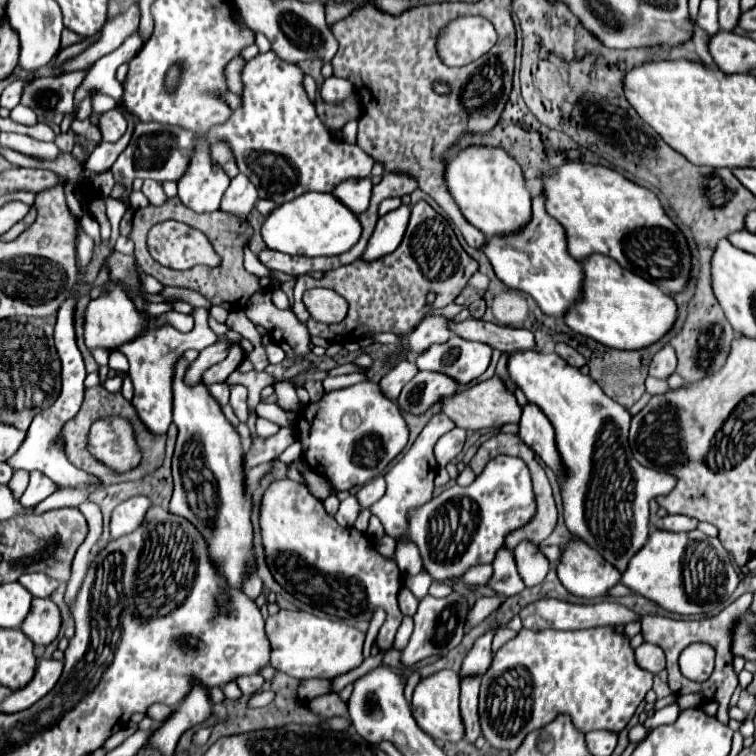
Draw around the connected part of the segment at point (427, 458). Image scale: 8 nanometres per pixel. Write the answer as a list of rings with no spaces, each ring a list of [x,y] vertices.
[[[435,414],[427,426],[423,428],[423,432],[419,434],[419,438],[415,440],[415,444],[407,450],[407,454],[385,474],[385,482],[387,482],[387,492],[385,496],[371,506],[371,514],[375,514],[383,528],[385,528],[385,534],[391,536],[391,538],[399,538],[401,532],[407,530],[407,514],[415,508],[421,508],[423,504],[427,504],[427,500],[433,498],[433,480],[437,476],[437,470],[439,470],[439,464],[435,460],[435,454],[433,454],[433,448],[437,444],[437,440],[447,434],[449,430],[453,430],[455,424],[445,416],[445,414]]]

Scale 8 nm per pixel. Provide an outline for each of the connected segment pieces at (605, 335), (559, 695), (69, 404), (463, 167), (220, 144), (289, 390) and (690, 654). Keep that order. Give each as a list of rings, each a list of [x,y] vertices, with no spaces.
[[[595,254],[583,260],[585,298],[567,312],[565,324],[607,348],[639,350],[659,342],[677,320],[677,302],[649,280],[621,268],[613,258]]]
[[[587,628],[579,632],[555,632],[555,630],[519,630],[519,634],[509,640],[493,658],[491,668],[483,674],[481,694],[479,694],[479,718],[481,732],[493,748],[505,748],[515,752],[523,738],[551,722],[557,714],[569,714],[573,724],[583,730],[611,730],[621,732],[637,706],[645,698],[647,690],[653,686],[653,674],[639,668],[635,660],[635,650],[625,632],[611,628]]]
[[[71,296],[63,302],[63,306],[57,312],[57,324],[55,324],[55,334],[53,334],[55,348],[57,348],[57,354],[59,354],[59,360],[61,360],[61,394],[59,394],[59,398],[55,400],[53,406],[49,406],[47,410],[39,412],[33,418],[31,426],[27,428],[23,444],[7,460],[7,464],[13,470],[17,470],[17,468],[41,470],[43,474],[47,474],[57,484],[57,488],[75,488],[75,486],[99,488],[101,480],[97,476],[89,474],[89,472],[83,472],[83,470],[75,468],[67,460],[63,450],[49,450],[49,444],[59,444],[61,442],[61,426],[79,412],[81,402],[83,402],[83,392],[85,392],[85,386],[83,386],[85,366],[83,366],[83,358],[81,358],[81,352],[77,348],[77,338],[75,338],[75,306],[77,306],[77,296]]]
[[[469,146],[469,148],[461,150],[453,160],[447,162],[445,180],[447,180],[447,188],[449,188],[451,196],[459,204],[463,216],[475,228],[479,228],[485,236],[505,236],[505,234],[509,236],[511,232],[519,232],[519,228],[523,228],[523,224],[527,224],[527,220],[531,220],[531,196],[525,188],[525,178],[521,174],[521,166],[511,156],[507,156],[507,152],[501,148]]]
[[[217,140],[211,150],[213,150],[211,156],[215,158],[215,162],[217,162],[219,166],[223,166],[223,170],[225,170],[231,178],[237,176],[239,170],[237,170],[237,164],[235,164],[235,154],[231,152],[231,146],[227,144],[227,140]]]
[[[275,382],[273,384],[274,391],[277,394],[277,404],[285,410],[291,410],[295,412],[299,407],[299,399],[296,395],[296,389],[293,383],[290,382]]]
[[[689,644],[679,656],[683,676],[695,682],[703,682],[705,678],[711,676],[713,662],[715,662],[715,650],[709,644]]]

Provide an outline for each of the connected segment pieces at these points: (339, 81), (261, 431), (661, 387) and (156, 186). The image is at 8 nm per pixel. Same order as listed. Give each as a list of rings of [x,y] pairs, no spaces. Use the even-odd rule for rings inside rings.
[[[327,78],[321,86],[321,98],[327,100],[329,104],[339,104],[343,102],[345,98],[351,96],[351,82],[349,80],[343,80],[343,78]]]
[[[257,418],[256,421],[256,433],[261,438],[269,438],[278,432],[280,427],[277,424],[272,423],[264,418]]]
[[[647,378],[645,386],[647,386],[647,392],[649,392],[651,396],[657,396],[657,394],[663,394],[663,392],[669,390],[667,382],[665,382],[665,380],[657,380],[657,378]]]
[[[145,180],[141,192],[147,196],[147,200],[151,202],[151,206],[161,206],[161,204],[165,204],[165,200],[167,200],[161,184],[155,182],[155,180]]]

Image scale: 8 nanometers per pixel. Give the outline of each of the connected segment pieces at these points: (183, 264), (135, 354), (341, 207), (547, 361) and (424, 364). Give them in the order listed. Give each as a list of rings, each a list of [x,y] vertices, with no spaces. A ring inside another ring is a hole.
[[[167,220],[155,224],[149,232],[147,246],[151,256],[159,264],[169,268],[187,270],[197,264],[207,264],[207,266],[219,264],[219,256],[215,254],[205,234],[183,222]]]
[[[193,308],[193,318],[195,318],[195,328],[189,334],[175,332],[175,328],[171,328],[171,326],[163,326],[159,330],[145,332],[137,340],[123,344],[123,348],[119,348],[129,360],[129,378],[133,380],[133,386],[135,386],[135,396],[133,396],[131,404],[133,404],[139,420],[153,434],[167,434],[167,428],[171,424],[173,374],[175,374],[175,364],[177,364],[179,356],[189,348],[203,350],[205,346],[211,346],[213,342],[217,342],[215,332],[207,324],[209,310],[207,308]]]
[[[307,192],[291,202],[281,204],[275,208],[263,228],[261,228],[263,240],[267,248],[279,250],[285,254],[299,254],[299,256],[339,256],[347,250],[351,250],[353,244],[357,244],[361,236],[361,226],[355,214],[333,194],[319,194],[319,192]]]
[[[513,352],[507,358],[507,372],[513,384],[531,404],[541,408],[555,428],[557,448],[567,466],[567,476],[559,478],[559,484],[569,532],[623,572],[649,536],[649,500],[671,492],[677,478],[669,472],[645,468],[631,456],[627,442],[631,414],[605,396],[595,380],[569,366],[555,352]]]
[[[451,336],[443,344],[435,344],[417,356],[419,370],[443,372],[453,376],[459,384],[479,378],[491,360],[491,348],[483,342],[469,342],[461,336]]]

